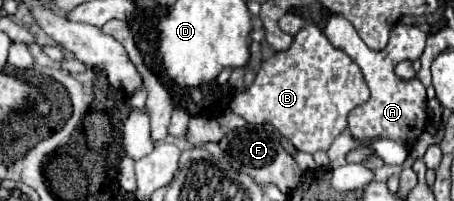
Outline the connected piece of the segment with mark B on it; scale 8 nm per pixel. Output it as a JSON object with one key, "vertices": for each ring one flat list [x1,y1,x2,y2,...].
{"vertices":[[306,26,302,28,290,46,290,50,274,54,272,58,262,62,260,72,256,74,254,84,244,90,242,94,236,94,230,108,234,114,242,116,246,122,252,124,272,124,280,130,284,138,288,138,298,150,314,154,316,150,328,150,334,138,348,126,348,110,364,104,370,96,368,84,360,72,360,68,338,48,334,48,324,32,318,26]]}

